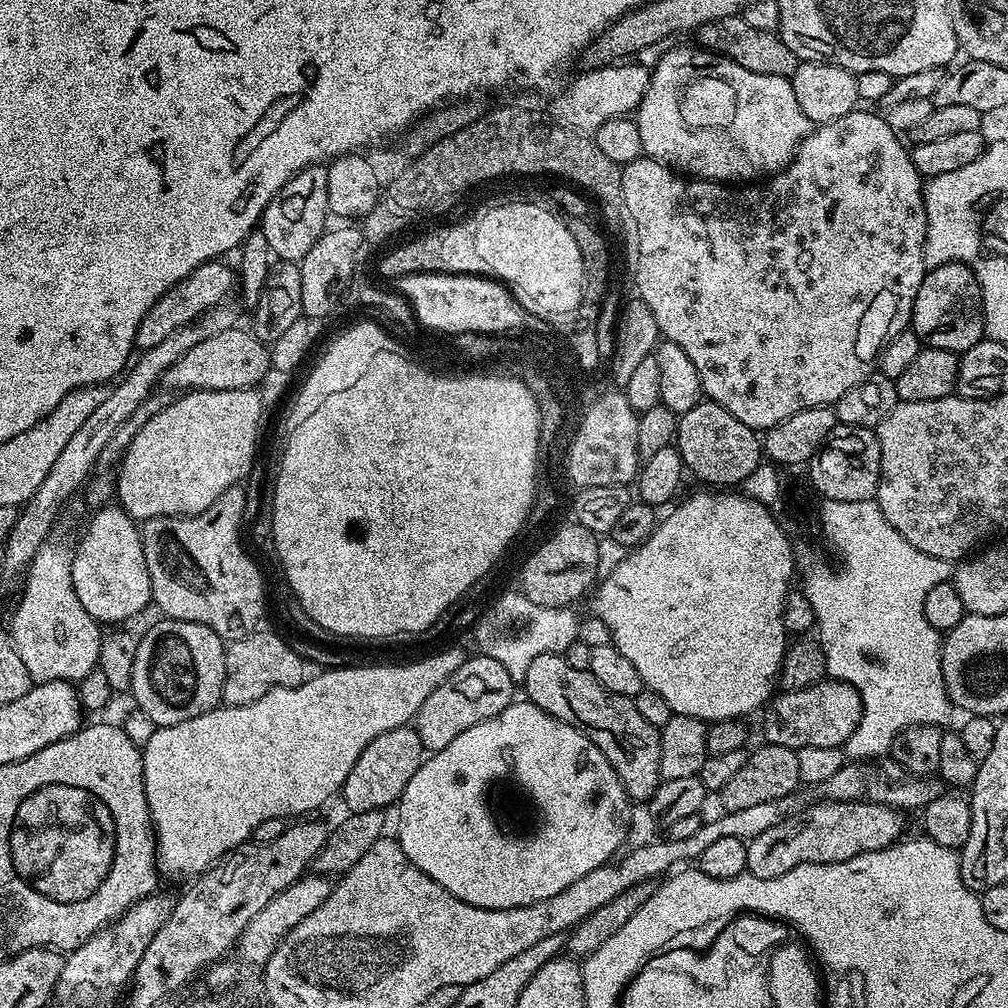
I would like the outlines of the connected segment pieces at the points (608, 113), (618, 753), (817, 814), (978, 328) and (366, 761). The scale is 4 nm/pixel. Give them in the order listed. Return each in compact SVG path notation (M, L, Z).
M613 62L605 64L602 68L593 68L585 71L585 76L580 76L561 96L556 96L549 106L548 112L551 123L558 127L565 127L568 132L577 132L579 136L589 138L595 137L596 131L602 122L610 122L619 116L628 116L635 113L639 108L642 98L648 92L648 81L650 79L649 69L643 68L640 64L632 64L636 62Z
M547 652L538 654L534 662L530 662L530 670L526 670L526 678L522 688L527 699L534 706L546 710L554 718L565 720L584 732L602 754L614 766L622 786L626 790L629 801L647 802L651 800L660 784L660 729L650 726L642 714L638 714L638 706L631 696L614 694L598 682L588 670L574 670L570 662L562 654Z
M820 800L815 803L747 841L747 875L766 882L786 874L786 870L794 870L794 866L837 864L863 852L877 852L905 835L905 813L884 804L867 804L865 800Z
M951 260L949 264L938 264L925 271L922 286L918 286L918 294L914 298L910 327L918 334L921 345L950 350L957 354L970 350L970 346L985 339L984 303L980 297L980 283L969 264L959 264L957 260Z
M405 726L386 730L386 734L378 734L374 742L370 742L362 750L358 762L354 762L354 770L346 778L342 789L345 809L349 813L362 811L388 810L388 807L399 801L406 790L406 782L418 774L424 764L426 750L422 746L422 738L418 738L415 727Z

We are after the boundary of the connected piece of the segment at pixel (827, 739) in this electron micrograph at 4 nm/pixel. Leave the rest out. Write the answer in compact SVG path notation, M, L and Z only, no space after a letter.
M825 678L814 686L773 695L763 709L764 737L770 744L787 748L806 746L843 746L854 734L862 718L862 702L858 690L841 680Z

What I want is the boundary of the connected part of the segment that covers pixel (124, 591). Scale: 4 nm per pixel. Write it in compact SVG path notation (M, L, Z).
M105 506L91 513L92 521L72 554L72 581L78 594L78 602L101 625L116 626L119 620L128 620L136 616L144 607L152 604L152 587L150 586L150 570L146 570L144 557L144 541L137 521L125 514L119 506Z

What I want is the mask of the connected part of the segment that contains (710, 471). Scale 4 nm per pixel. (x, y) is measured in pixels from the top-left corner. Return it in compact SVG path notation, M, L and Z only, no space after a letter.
M701 402L694 406L694 410L686 410L677 419L676 438L674 447L680 451L680 457L684 463L685 469L692 472L700 480L705 480L708 486L740 486L750 474L762 463L762 440L758 435L757 429L746 426L730 414L722 406L711 402Z

